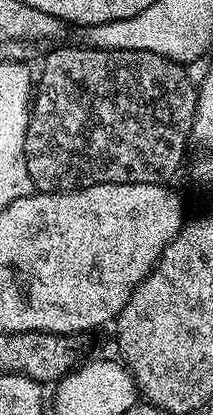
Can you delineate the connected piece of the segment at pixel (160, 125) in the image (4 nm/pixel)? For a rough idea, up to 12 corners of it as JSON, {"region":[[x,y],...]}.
{"region":[[76,45],[38,71],[40,193],[162,183],[189,146],[183,63]]}

